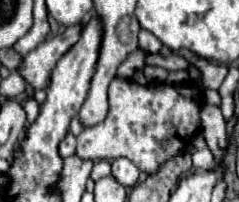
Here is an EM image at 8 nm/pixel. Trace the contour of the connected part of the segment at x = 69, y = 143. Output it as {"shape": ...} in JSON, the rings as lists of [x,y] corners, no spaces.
{"shape":[[[72,132],[66,134],[66,138],[60,142],[60,156],[62,158],[68,158],[76,152],[76,136]]]}

